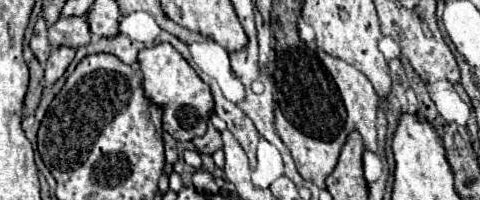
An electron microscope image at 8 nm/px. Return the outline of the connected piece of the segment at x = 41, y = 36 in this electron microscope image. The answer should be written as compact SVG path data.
M38 17L36 25L34 25L34 35L30 39L30 49L36 55L36 59L40 61L40 65L46 63L46 59L50 57L50 43L48 43L48 29L44 25L44 19Z

